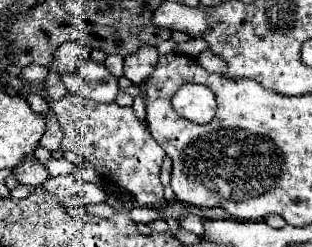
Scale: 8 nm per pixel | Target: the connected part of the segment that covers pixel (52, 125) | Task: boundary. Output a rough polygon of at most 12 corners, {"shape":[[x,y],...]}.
{"shape":[[52,111],[46,113],[46,133],[40,145],[58,151],[62,129]]}

